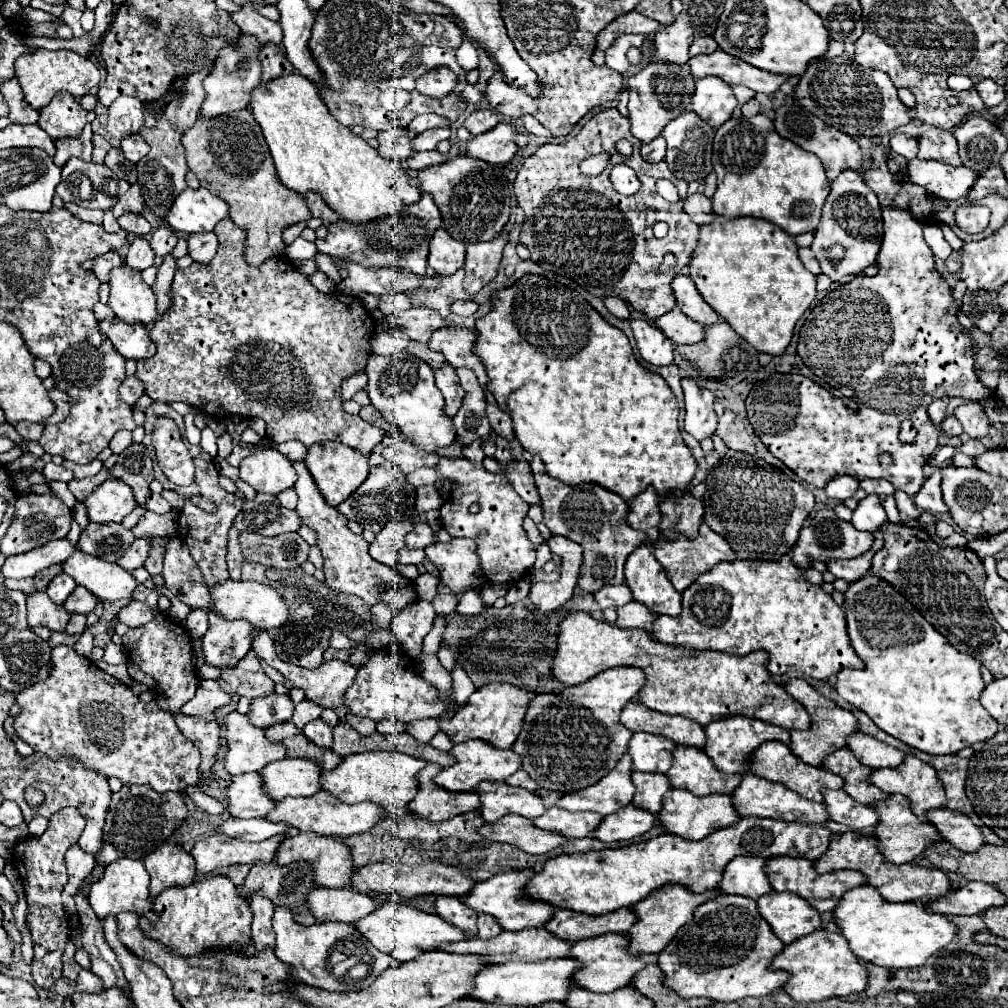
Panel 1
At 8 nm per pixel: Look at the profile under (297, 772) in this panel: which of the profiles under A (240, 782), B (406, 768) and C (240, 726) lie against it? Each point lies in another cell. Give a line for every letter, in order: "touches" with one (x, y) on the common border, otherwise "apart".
A: touches (265, 791)
B: touches (319, 779)
C: touches (270, 762)

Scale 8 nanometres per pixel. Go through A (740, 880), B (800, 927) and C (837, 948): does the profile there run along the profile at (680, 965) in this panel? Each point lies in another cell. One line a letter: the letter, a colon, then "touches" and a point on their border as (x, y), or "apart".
A: touches (737, 895)
B: touches (768, 924)
C: touches (779, 969)

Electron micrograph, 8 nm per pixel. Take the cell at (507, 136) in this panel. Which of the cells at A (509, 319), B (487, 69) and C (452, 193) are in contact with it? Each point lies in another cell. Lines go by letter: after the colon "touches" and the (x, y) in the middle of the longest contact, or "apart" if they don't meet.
A: apart
B: apart
C: touches (484, 161)

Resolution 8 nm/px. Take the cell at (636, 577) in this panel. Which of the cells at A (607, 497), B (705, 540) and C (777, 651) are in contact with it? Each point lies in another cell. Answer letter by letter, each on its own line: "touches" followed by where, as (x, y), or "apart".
A: touches (626, 560)
B: touches (664, 571)
C: touches (673, 615)

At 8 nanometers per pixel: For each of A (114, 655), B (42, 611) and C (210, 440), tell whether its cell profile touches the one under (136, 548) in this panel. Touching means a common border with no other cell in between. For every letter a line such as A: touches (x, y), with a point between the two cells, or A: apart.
A: apart
B: apart
C: apart

